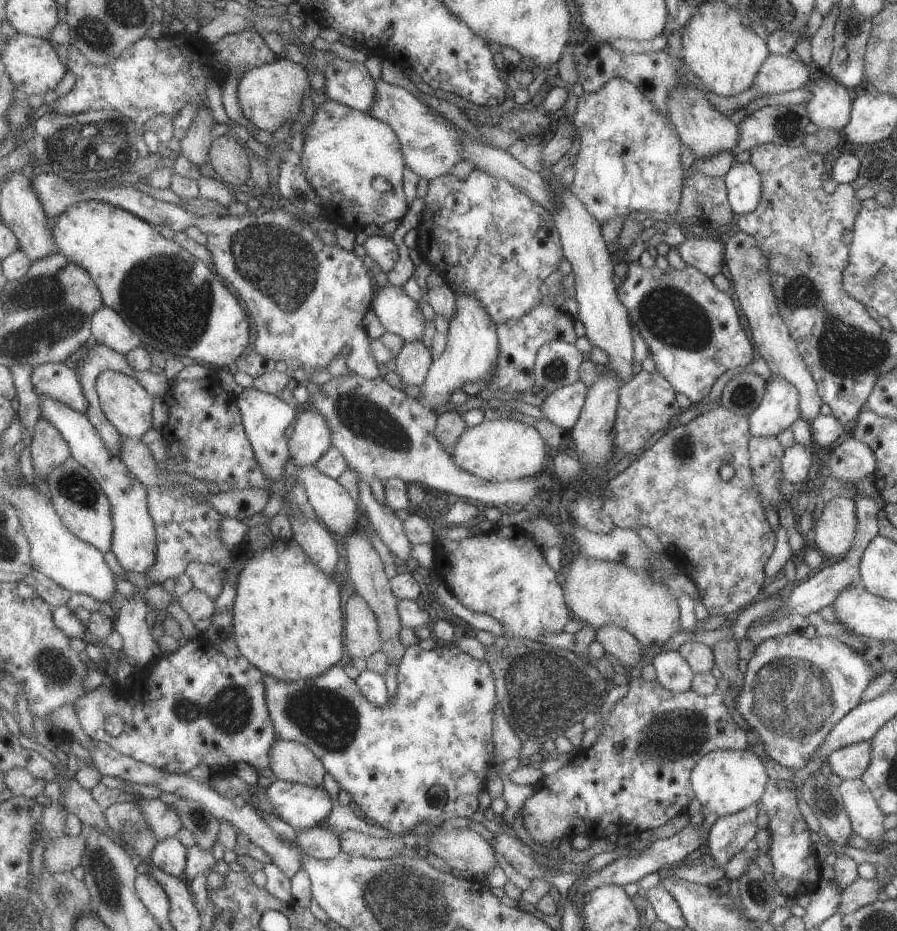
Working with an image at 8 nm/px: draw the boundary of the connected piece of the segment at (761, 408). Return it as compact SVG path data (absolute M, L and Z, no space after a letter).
M771 373L757 408L747 416L753 437L776 437L800 416L797 389L783 377Z

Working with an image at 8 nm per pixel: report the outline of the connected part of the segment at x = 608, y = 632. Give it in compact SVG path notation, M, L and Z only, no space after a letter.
M603 625L596 628L594 640L599 642L604 652L615 656L628 670L646 658L642 654L642 646L637 639L617 625Z

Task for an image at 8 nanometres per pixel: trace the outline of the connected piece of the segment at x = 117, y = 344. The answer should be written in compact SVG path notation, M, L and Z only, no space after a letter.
M101 307L93 316L93 339L126 355L143 346L140 336L133 332L125 319L111 307Z

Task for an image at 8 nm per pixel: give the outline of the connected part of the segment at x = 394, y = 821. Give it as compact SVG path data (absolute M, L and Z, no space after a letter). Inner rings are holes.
M419 643L406 648L405 656L400 662L400 670L397 674L397 694L394 699L394 704L388 704L385 709L373 706L369 699L362 693L360 686L356 684L343 664L332 666L331 669L324 672L320 677L312 678L311 680L298 680L295 682L279 680L271 675L264 676L266 684L266 698L268 707L273 717L273 722L276 726L276 731L279 737L306 744L323 762L329 774L335 778L336 782L346 792L349 792L352 797L352 804L359 805L363 815L371 822L379 823L387 830L395 833L396 836L405 836L405 834L414 834L412 830L420 822L426 820L436 821L453 820L453 818L464 817L471 818L479 806L479 794L481 790L486 788L487 772L489 772L489 757L492 757L496 752L496 746L493 740L496 710L499 704L498 694L496 689L496 681L493 667L485 660L479 660L469 656L461 651L459 646L455 644L439 643L433 651L426 651L419 646ZM433 786L443 786L446 791L445 804L435 804L429 796L429 790Z

